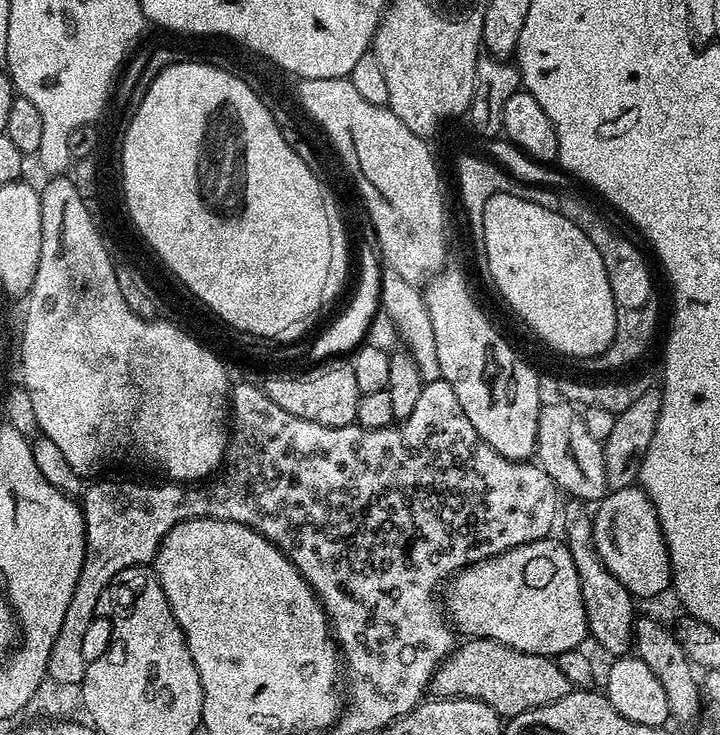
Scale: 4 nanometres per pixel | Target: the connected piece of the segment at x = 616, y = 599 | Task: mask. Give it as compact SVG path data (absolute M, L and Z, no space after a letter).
M570 500L568 504L562 508L562 528L564 524L564 541L570 550L571 557L574 560L575 569L578 570L578 578L582 586L583 605L586 606L588 631L591 637L597 641L611 657L619 658L625 655L629 648L633 645L635 635L636 613L634 614L634 605L636 605L634 597L629 590L610 573L608 568L602 562L597 548L595 547L594 532L591 513L586 512L587 508L581 501Z

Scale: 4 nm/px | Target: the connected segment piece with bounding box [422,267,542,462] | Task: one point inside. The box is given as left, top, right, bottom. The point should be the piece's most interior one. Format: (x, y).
(501, 395)

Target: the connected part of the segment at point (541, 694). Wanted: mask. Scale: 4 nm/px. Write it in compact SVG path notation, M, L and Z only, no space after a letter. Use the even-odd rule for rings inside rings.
M468 638L444 659L440 669L432 676L430 688L437 697L461 696L477 700L490 706L500 717L511 718L526 710L558 702L558 698L566 698L574 685L566 674L562 674L562 670L558 670L553 657L526 654L497 640Z

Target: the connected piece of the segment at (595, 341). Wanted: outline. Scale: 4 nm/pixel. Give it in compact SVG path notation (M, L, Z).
M496 196L496 200L488 203L488 220L484 220L484 228L488 228L488 256L490 262L486 266L486 272L492 275L500 296L532 327L536 336L541 336L550 347L561 357L567 352L600 352L604 344L608 344L608 336L612 336L612 296L608 296L608 280L604 280L604 268L600 268L600 256L592 252L593 243L590 238L570 218L558 214L554 210L546 210L546 206L527 204L525 200L512 200L512 196Z

